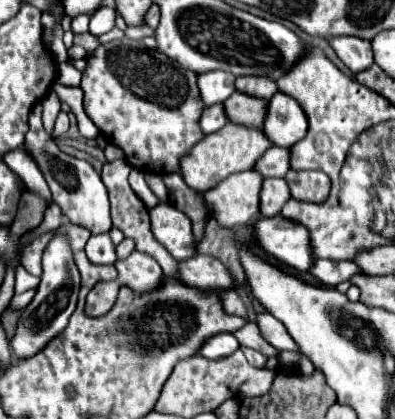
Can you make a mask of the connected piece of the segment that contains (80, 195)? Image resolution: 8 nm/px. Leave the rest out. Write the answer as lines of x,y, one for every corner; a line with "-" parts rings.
36,103
32,109
34,109
34,121
30,121
30,131
26,133
22,147
36,161
38,169
42,171
42,175
44,175
50,191
52,191
54,203
60,205
62,213
72,223
86,227
90,233
108,233
112,227
112,219
110,219
108,193
106,193
106,187
104,187
100,175
92,169
90,163
62,153
58,149
58,145
50,139
50,135
46,135
44,127
42,127
42,119
40,119
42,105

